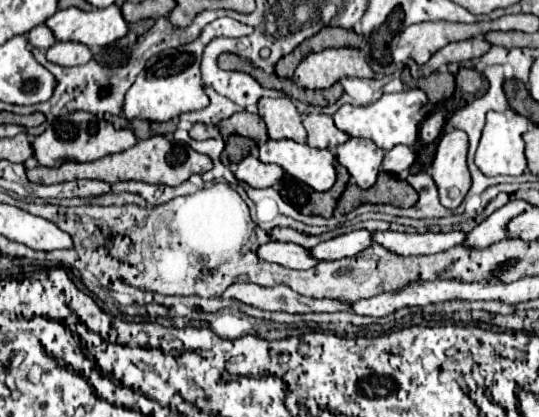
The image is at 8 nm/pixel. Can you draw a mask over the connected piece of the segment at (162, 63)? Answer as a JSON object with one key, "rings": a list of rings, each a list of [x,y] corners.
{"rings":[[[218,18],[218,20],[210,22],[192,44],[184,44],[176,50],[164,50],[158,56],[152,56],[146,62],[146,68],[136,76],[134,84],[126,92],[124,116],[128,120],[140,118],[140,120],[150,120],[150,122],[168,122],[184,112],[194,112],[194,110],[206,108],[210,100],[200,82],[200,58],[202,58],[204,46],[214,36],[230,34],[232,38],[240,38],[240,36],[252,34],[252,32],[254,32],[254,28],[248,24],[242,24],[232,18]]]}

